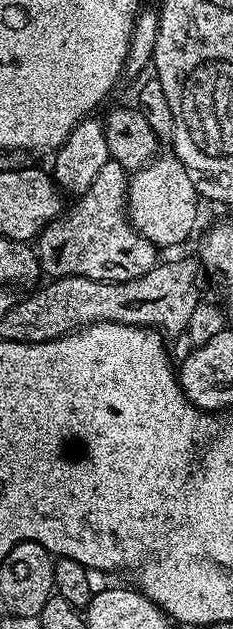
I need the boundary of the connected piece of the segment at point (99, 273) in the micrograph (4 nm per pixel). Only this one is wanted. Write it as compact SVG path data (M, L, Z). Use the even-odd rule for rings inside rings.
M110 158L90 188L73 200L74 208L63 210L57 219L42 228L36 240L39 268L56 279L88 277L97 283L123 283L144 277L144 273L157 267L159 248L142 238L130 223L126 209L129 187L128 172Z

